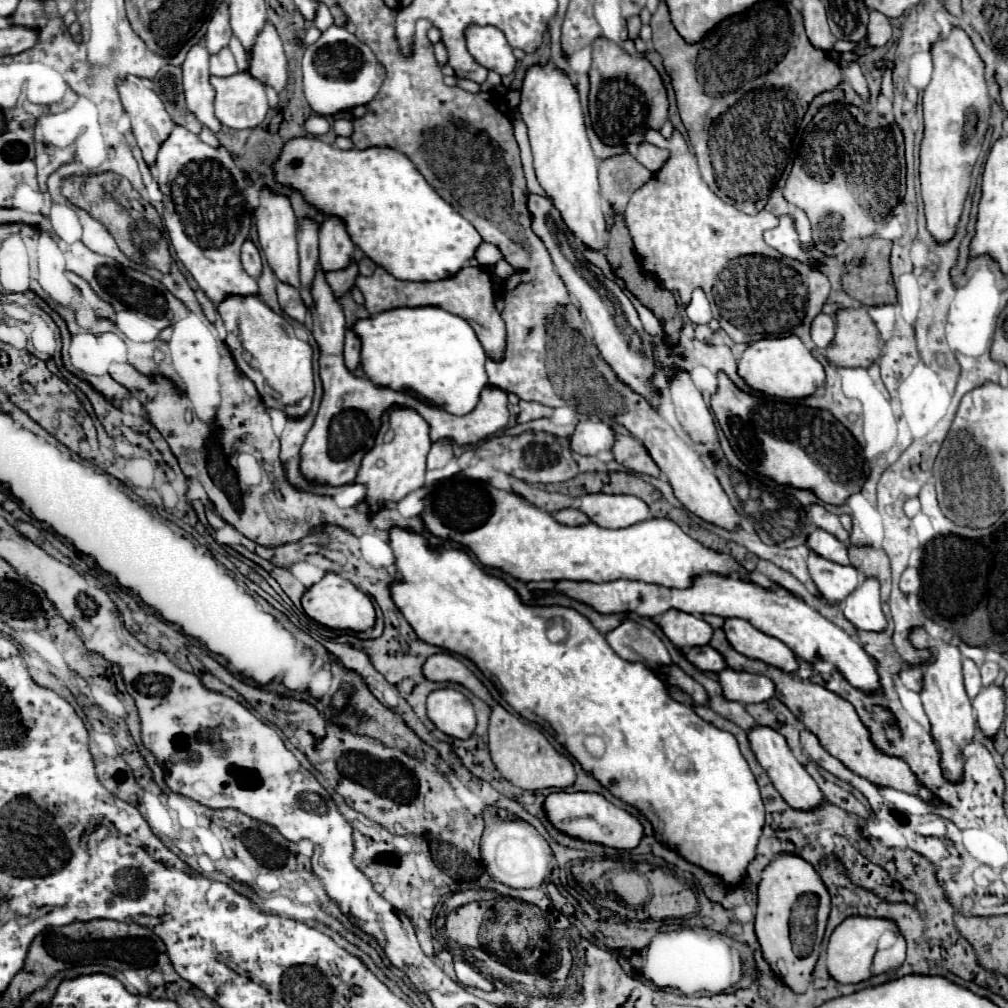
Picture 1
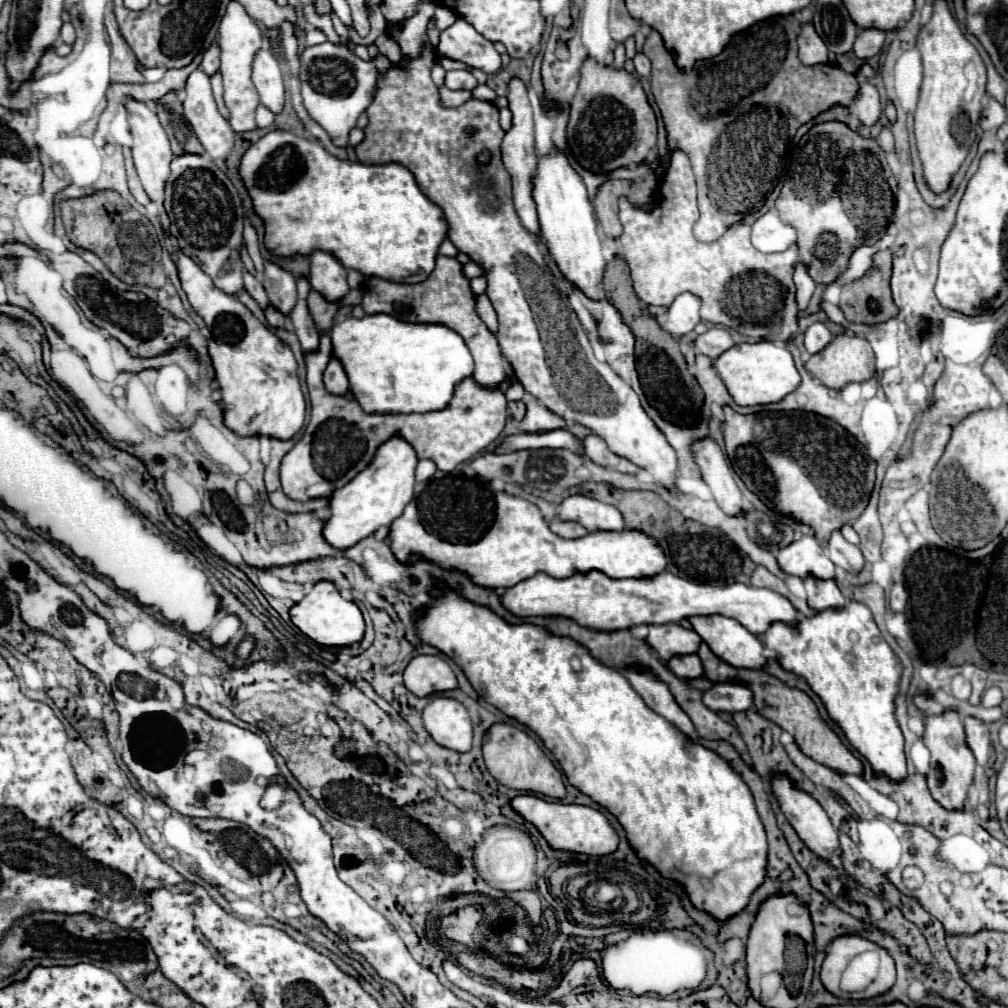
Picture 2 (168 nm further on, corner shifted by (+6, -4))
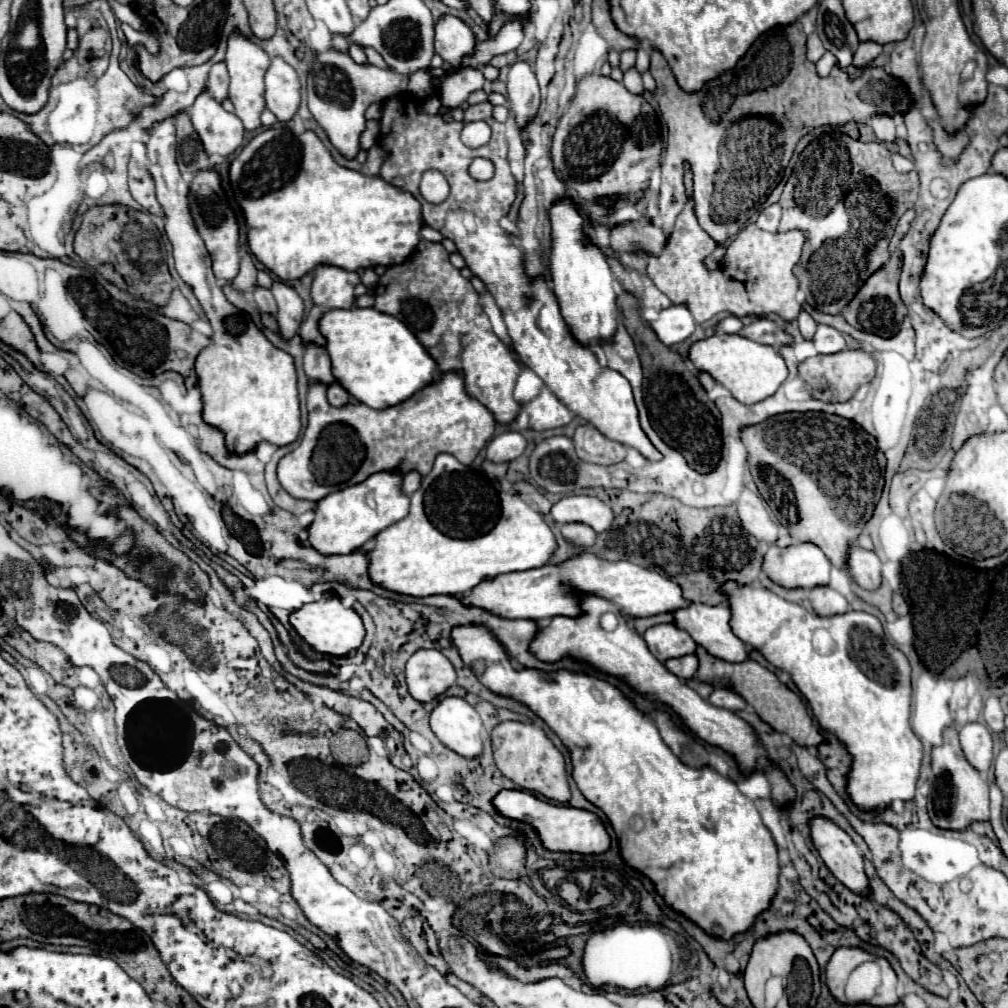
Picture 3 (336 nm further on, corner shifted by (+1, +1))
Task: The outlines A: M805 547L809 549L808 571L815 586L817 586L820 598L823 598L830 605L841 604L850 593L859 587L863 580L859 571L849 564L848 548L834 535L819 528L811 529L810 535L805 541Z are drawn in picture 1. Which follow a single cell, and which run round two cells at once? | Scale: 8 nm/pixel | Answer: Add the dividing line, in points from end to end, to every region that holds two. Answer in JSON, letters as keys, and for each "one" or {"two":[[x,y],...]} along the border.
{"A":{"two":[[809,552],[817,553],[839,564],[848,564]]}}

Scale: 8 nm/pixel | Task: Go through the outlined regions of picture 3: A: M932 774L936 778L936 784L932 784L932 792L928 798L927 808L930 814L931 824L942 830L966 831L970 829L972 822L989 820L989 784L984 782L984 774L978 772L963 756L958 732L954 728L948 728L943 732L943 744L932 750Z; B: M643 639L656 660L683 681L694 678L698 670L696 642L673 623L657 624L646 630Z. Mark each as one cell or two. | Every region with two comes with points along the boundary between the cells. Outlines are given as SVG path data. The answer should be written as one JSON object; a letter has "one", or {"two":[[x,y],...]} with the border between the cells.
{"A":"one","B":{"two":[[694,654],[688,653],[679,657],[672,657],[663,662]]}}

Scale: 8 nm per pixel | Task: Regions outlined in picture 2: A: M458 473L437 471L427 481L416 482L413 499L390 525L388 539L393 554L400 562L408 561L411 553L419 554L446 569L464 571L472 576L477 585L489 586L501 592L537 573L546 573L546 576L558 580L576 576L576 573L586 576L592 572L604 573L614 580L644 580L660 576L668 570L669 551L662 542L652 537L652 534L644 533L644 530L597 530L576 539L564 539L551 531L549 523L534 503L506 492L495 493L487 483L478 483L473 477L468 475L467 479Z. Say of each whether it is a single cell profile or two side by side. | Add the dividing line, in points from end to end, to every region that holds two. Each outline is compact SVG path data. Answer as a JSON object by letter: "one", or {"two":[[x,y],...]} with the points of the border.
{"A":"one"}

